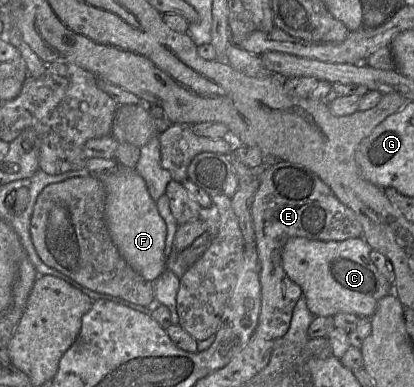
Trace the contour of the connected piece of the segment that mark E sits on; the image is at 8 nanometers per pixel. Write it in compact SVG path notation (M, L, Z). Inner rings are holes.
M289 161L268 166L260 177L251 204L251 218L260 263L261 308L254 334L268 340L282 338L289 329L293 309L302 295L282 266L282 249L292 237L318 241L361 238L362 227L354 212L341 203L315 173Z

